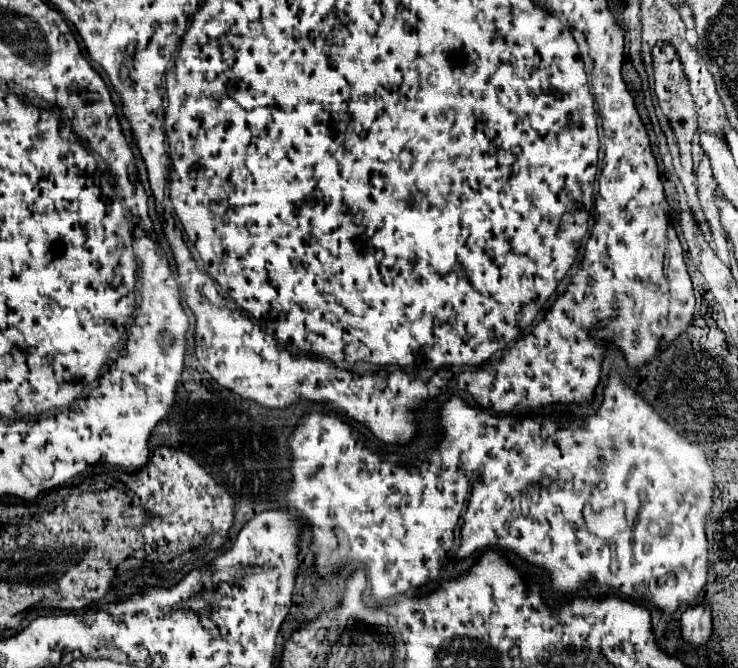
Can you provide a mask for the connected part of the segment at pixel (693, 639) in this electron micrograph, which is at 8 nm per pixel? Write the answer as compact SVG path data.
M692 606L688 608L682 618L682 638L686 644L690 646L702 646L710 640L712 634L712 618L710 618L710 610L704 606Z

